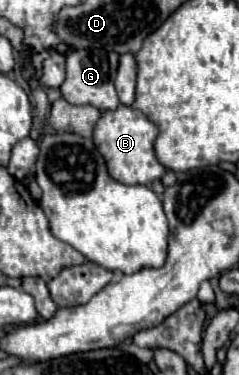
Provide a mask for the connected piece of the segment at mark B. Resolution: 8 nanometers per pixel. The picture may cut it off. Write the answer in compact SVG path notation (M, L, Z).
M118 105L116 111L102 111L94 127L94 143L108 165L112 179L124 185L150 185L154 179L164 175L164 167L154 155L154 141L158 137L158 127L142 113L128 105Z

